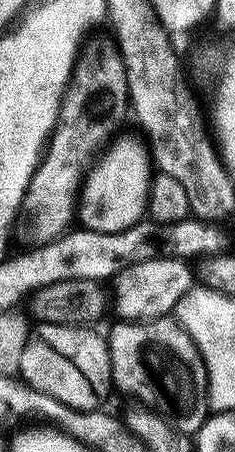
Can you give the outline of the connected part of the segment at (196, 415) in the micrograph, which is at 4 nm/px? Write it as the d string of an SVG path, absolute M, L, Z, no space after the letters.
M171 317L119 321L106 341L111 350L112 384L162 415L184 435L194 436L209 417L207 366L186 329Z

